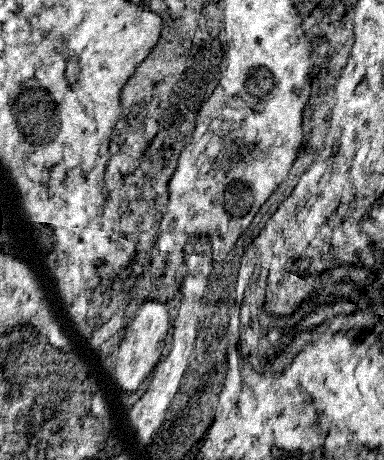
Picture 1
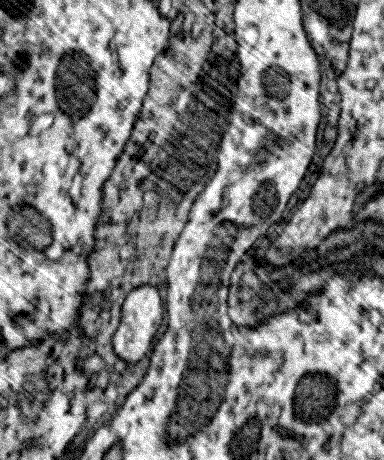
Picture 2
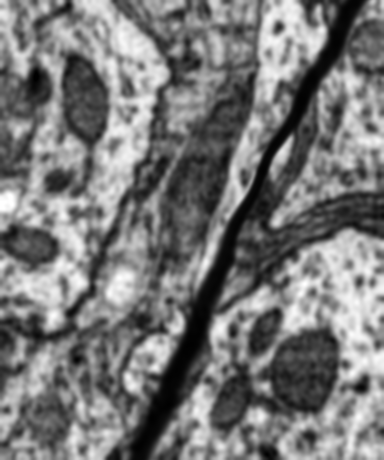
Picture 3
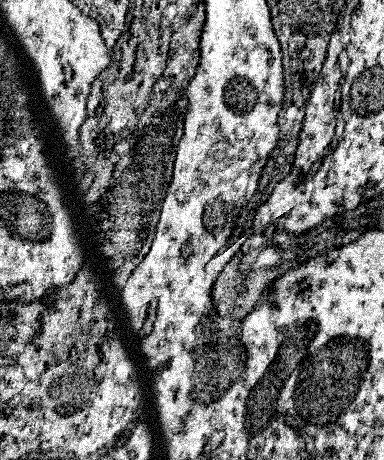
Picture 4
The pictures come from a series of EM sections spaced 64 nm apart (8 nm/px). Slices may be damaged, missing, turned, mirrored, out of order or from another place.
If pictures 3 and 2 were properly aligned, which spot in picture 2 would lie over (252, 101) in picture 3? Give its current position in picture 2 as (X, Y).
(233, 83)

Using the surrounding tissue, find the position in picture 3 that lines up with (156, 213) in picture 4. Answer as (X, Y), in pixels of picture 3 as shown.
(207, 215)

